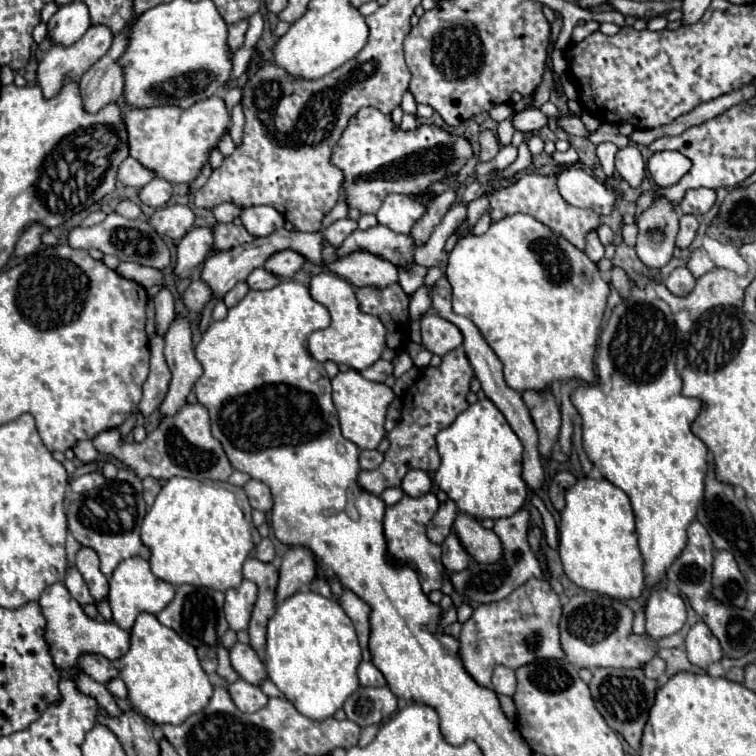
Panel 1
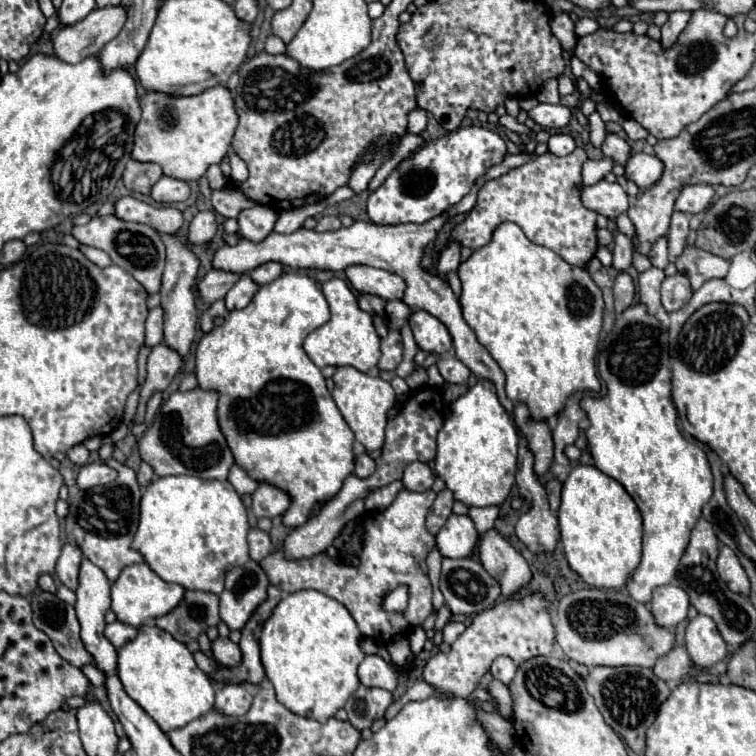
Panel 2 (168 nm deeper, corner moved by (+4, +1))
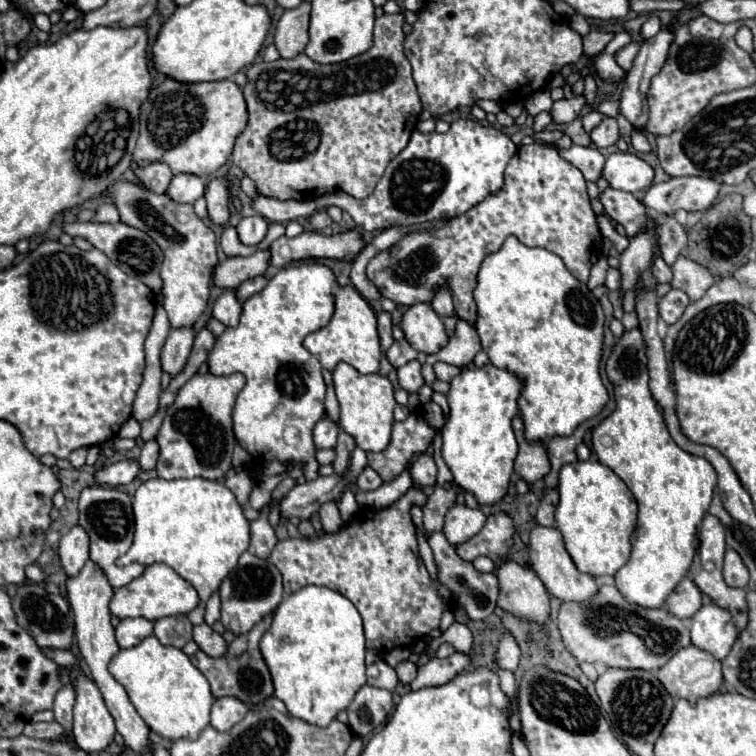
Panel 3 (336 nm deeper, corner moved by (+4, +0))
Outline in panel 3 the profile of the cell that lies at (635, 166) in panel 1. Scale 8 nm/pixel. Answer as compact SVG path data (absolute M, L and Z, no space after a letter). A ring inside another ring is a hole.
M602 118L602 122L590 132L590 138L594 142L596 148L606 148L610 144L614 144L618 140L620 132L618 132L618 124L616 124L616 118Z

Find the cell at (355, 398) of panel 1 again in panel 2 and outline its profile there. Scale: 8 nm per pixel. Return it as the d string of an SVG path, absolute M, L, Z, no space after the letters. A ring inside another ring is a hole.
M338 367L332 379L334 379L334 391L332 391L334 403L340 411L340 415L344 417L344 421L348 423L348 427L352 429L352 433L356 435L356 441L362 443L366 451L380 449L384 445L386 413L396 401L392 385L386 383L384 379L380 379L378 375L362 373L354 367Z

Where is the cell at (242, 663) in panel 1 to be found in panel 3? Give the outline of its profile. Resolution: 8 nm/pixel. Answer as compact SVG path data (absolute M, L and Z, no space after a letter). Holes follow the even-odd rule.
M200 624L192 628L192 640L200 646L202 652L206 652L208 656L216 658L216 656L224 656L228 644L224 642L224 638L220 634L216 634L208 624Z

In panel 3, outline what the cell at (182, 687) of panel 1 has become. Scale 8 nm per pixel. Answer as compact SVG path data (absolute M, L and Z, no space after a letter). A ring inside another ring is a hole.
M156 636L144 638L134 648L120 650L110 662L110 674L126 688L130 702L148 728L162 738L194 740L208 726L214 702L208 680L182 650L162 646Z

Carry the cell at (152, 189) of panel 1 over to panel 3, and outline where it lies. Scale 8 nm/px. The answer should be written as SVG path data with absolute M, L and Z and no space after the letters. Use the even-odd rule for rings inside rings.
M178 174L172 178L172 184L168 186L168 196L172 200L184 204L184 202L196 202L200 196L204 196L204 180L196 174Z

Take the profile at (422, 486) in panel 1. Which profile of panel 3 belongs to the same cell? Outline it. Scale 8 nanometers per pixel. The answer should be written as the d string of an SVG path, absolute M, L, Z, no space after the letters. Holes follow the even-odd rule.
M420 454L412 468L410 468L410 474L412 474L412 480L420 486L432 486L436 482L436 464L434 464L434 458L430 454Z

